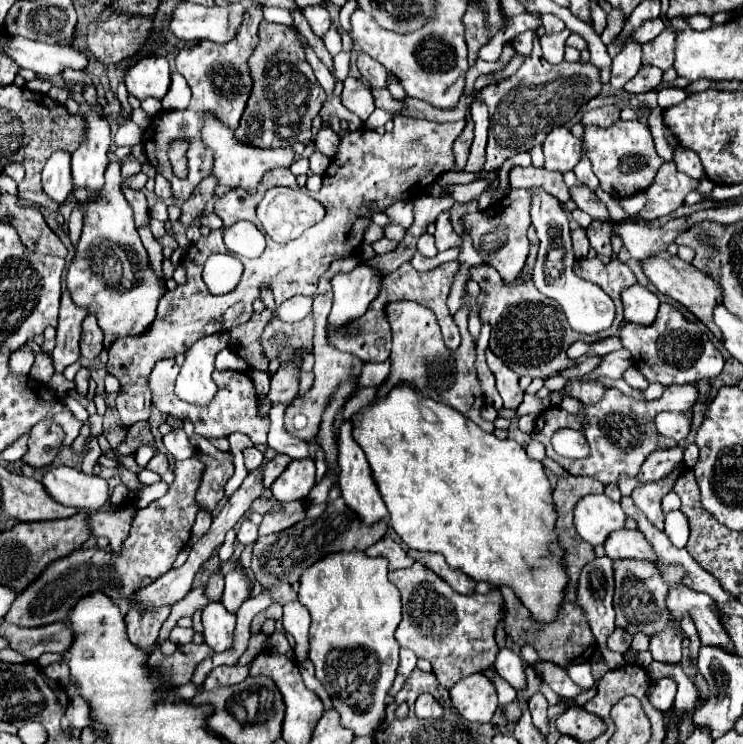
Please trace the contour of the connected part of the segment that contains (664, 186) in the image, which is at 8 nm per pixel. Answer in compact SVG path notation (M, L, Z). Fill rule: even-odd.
M663 162L655 176L655 182L645 192L647 204L639 212L641 220L651 222L651 220L671 214L671 204L679 206L683 202L683 198L691 190L697 188L697 184L699 184L699 180L691 180L691 178L683 176L683 172L677 172L671 178L671 162Z

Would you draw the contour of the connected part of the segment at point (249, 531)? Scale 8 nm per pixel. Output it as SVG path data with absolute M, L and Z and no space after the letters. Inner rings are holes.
M245 520L245 522L241 524L241 528L237 530L237 540L239 540L243 546L247 546L247 544L255 542L257 538L259 538L259 536L257 536L257 526L255 526L253 522Z

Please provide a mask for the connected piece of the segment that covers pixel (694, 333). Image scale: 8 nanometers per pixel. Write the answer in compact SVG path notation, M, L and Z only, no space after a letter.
M660 304L657 312L657 318L653 324L643 326L643 324L633 324L633 322L625 322L621 332L619 332L621 344L623 348L627 348L633 354L633 366L647 378L647 382L659 382L663 386L671 386L671 384L687 384L691 380L703 380L703 378L715 378L721 374L723 370L723 356L721 352L715 348L715 344L711 342L711 338L707 336L707 332L685 320L685 316L671 304Z

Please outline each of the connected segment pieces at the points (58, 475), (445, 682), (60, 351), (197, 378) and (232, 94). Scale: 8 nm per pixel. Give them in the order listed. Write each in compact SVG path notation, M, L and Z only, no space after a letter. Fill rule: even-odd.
M55 466L43 476L45 490L59 502L79 510L99 510L109 500L107 480L69 466Z
M419 562L407 570L389 572L389 580L401 590L403 598L403 620L395 634L397 642L403 648L413 650L415 656L429 660L433 674L443 688L451 688L457 680L493 666L499 652L495 630L503 620L505 606L501 590L495 588L485 596L457 594L449 584L443 584L435 572L423 568Z
M65 292L61 298L61 310L57 320L56 346L51 352L57 374L63 374L69 364L79 360L81 324L85 316L87 312L83 312L83 308L75 308L75 304L71 304L71 296L67 296Z
M213 334L197 340L185 354L185 364L179 372L175 394L191 404L203 406L209 404L217 392L217 386L211 378L215 370L215 356L229 346L231 336Z
M251 8L251 10L247 10L247 20L243 20L243 28L239 30L239 36L235 40L231 40L227 44L213 44L207 40L199 40L197 44L187 46L187 48L179 50L179 54L177 54L177 72L187 80L187 84L193 92L191 104L183 110L163 112L161 118L159 118L159 114L153 116L151 126L145 130L143 142L141 142L141 144L145 144L147 160L157 168L159 174L163 174L171 182L171 188L175 188L175 198L187 200L191 196L191 192L195 190L195 186L199 184L199 180L203 176L211 174L213 152L201 140L203 118L213 116L231 130L237 130L237 126L239 126L241 114L247 106L247 100L249 100L251 88L253 88L251 70L249 70L247 62L259 42L257 28L259 28L261 20L263 20L261 8ZM173 138L187 138L191 142L191 146L197 146L197 152L193 152L193 150L187 152L189 176L185 180L179 180L173 174L173 168L167 158L167 146L169 146L169 140L173 140Z

